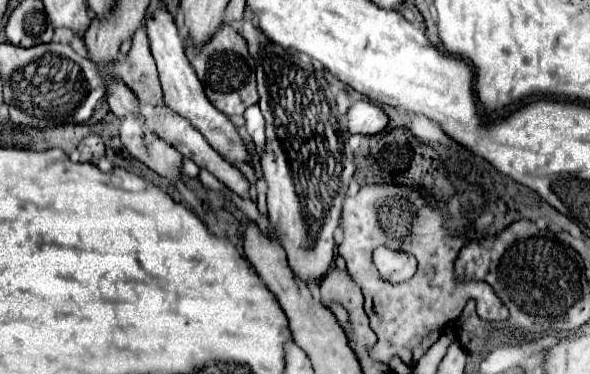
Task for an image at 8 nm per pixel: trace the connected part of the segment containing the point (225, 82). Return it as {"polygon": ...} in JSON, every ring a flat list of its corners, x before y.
{"polygon":[[221,25,219,31,213,35,213,39,195,49,193,45,185,47,187,59,191,61,199,81,205,87,205,95,207,99,225,115,233,117,233,115,243,115,245,109,249,105,255,105,259,101,259,93,257,93,257,83,255,83,255,69,253,69,253,59,249,57,247,51,247,43,245,39,233,29,233,27,225,27]]}

